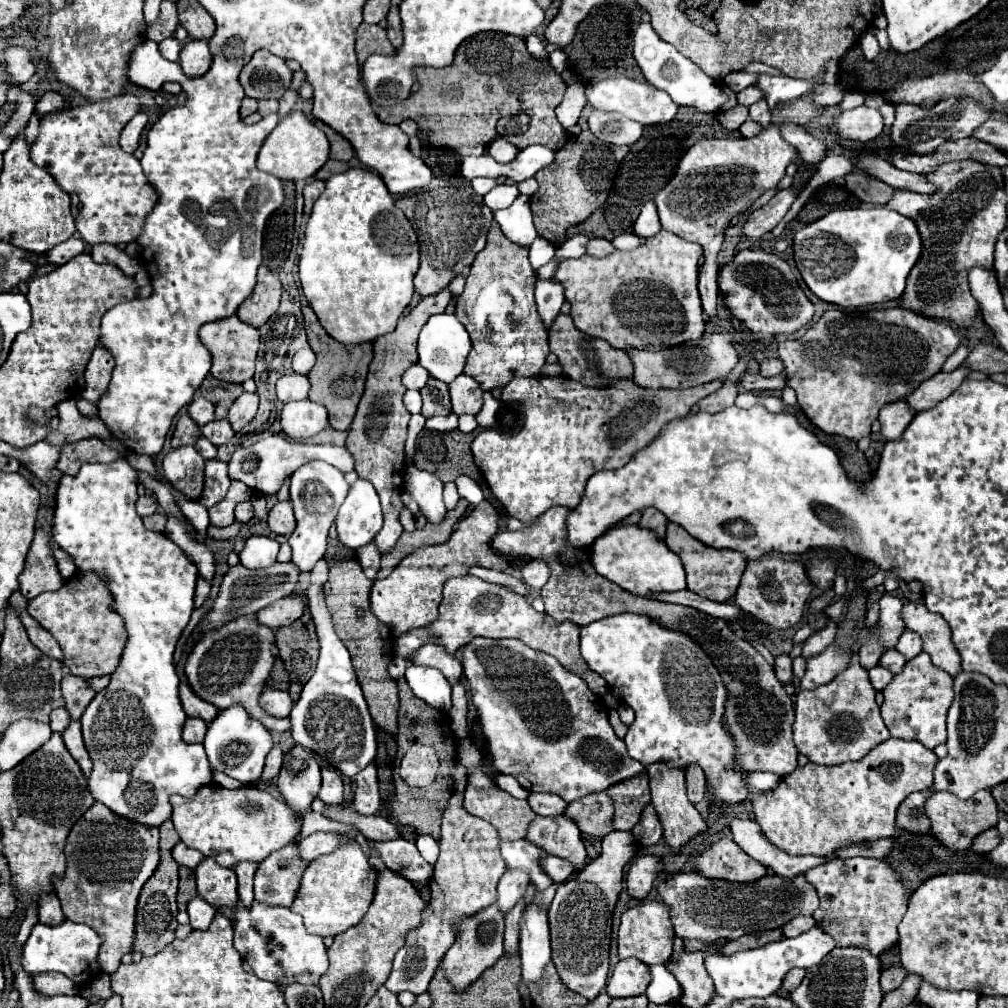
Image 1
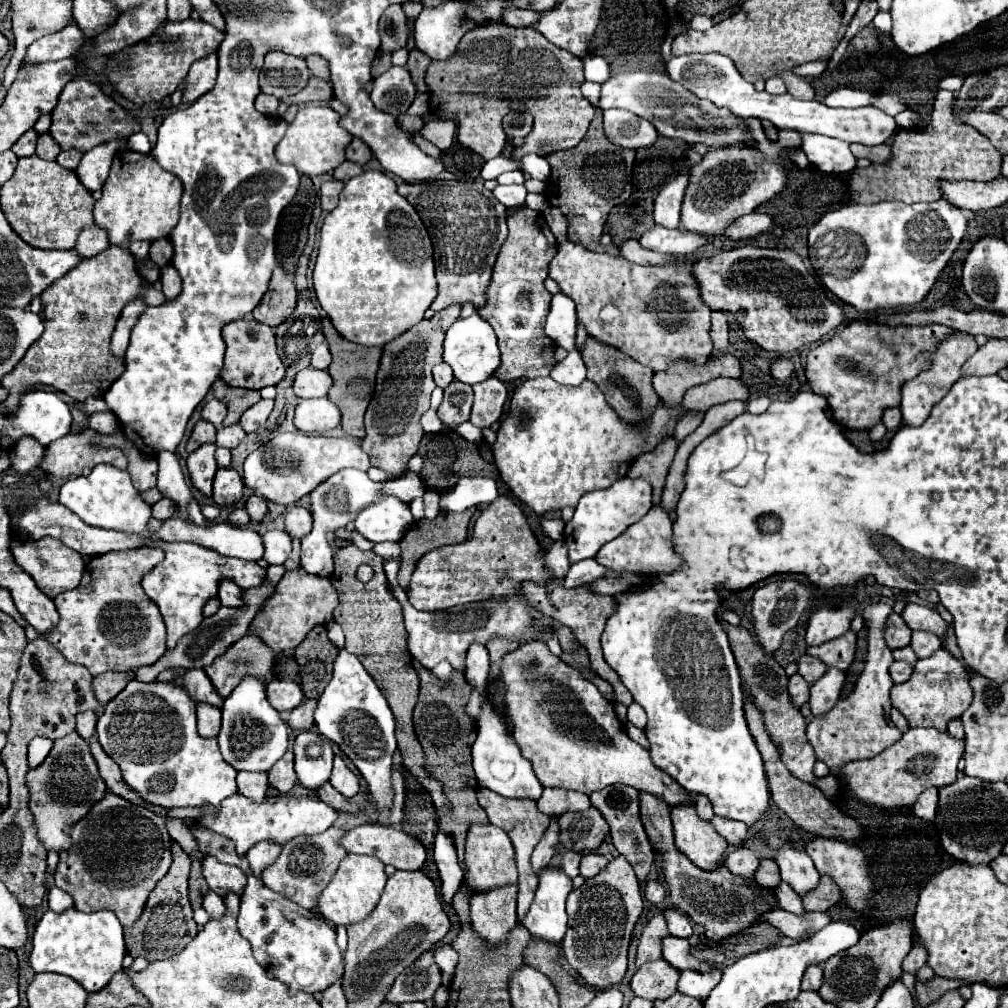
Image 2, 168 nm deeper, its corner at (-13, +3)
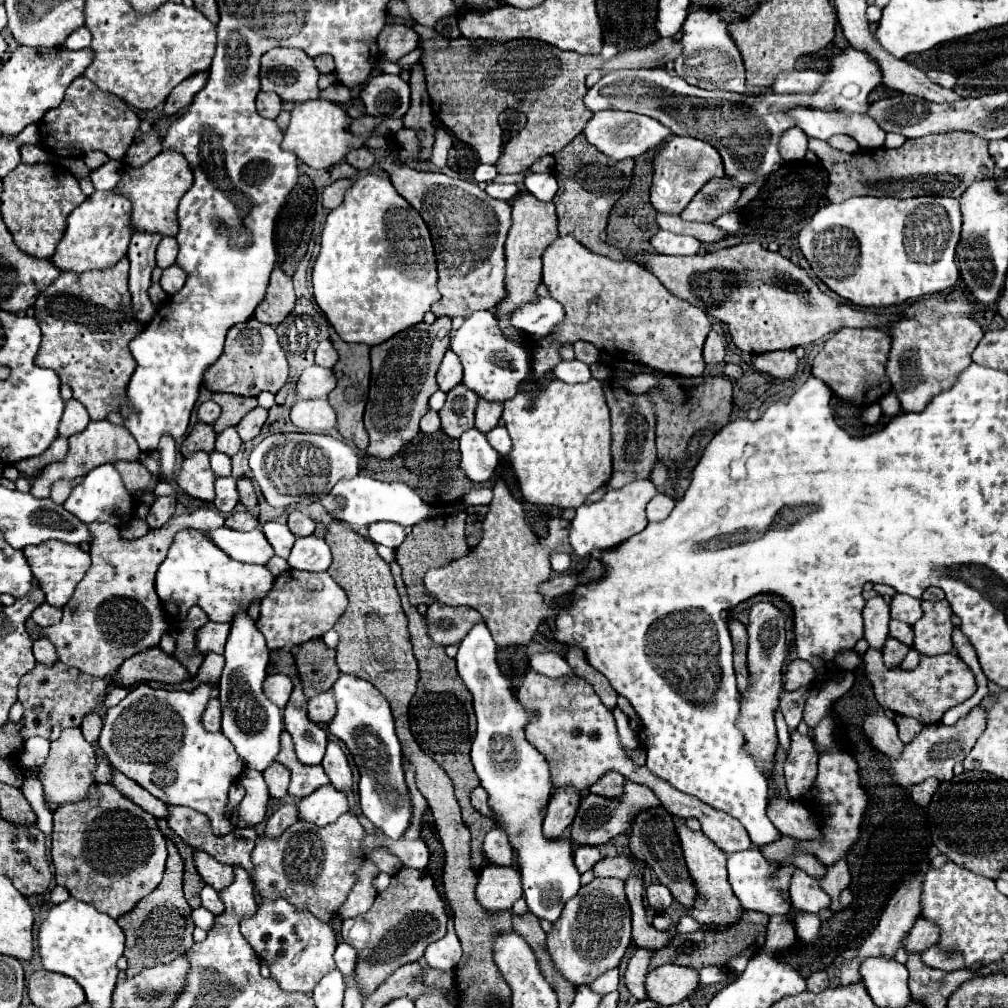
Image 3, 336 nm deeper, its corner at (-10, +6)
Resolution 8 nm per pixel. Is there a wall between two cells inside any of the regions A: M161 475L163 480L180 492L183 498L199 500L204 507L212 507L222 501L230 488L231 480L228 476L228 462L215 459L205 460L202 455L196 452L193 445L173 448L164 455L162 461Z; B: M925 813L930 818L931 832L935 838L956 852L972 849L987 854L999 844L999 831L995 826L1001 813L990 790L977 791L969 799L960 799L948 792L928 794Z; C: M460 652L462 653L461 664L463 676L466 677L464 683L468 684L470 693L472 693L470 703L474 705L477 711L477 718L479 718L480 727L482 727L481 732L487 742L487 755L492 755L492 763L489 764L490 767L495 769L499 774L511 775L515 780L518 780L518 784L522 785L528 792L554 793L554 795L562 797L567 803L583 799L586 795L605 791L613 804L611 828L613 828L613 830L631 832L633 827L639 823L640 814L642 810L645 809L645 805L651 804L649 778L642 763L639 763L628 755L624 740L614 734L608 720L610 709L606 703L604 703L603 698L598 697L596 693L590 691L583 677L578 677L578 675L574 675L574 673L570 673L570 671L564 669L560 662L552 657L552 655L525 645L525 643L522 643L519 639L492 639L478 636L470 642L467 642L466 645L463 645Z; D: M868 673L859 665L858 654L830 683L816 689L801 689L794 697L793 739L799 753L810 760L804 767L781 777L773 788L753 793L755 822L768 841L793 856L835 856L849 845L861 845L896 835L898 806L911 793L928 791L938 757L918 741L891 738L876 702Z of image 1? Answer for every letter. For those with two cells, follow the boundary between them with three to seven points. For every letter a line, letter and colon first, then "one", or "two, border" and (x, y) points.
A: two, border (206, 460), (204, 463), (203, 490), (198, 499)
B: two, border (994, 827), (982, 830), (970, 842), (971, 848)
C: two, border (644, 772), (615, 782), (604, 790)
D: two, border (890, 738), (856, 760), (836, 764), (810, 762)

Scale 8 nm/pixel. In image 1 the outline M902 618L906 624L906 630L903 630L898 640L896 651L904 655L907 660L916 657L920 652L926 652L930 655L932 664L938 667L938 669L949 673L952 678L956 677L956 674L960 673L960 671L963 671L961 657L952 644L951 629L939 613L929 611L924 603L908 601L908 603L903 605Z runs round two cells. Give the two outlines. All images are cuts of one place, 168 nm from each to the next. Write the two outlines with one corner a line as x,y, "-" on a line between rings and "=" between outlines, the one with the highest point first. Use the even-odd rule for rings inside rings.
908,601
903,605
902,618
906,630
915,631
923,642
923,652
928,653
938,669
951,677
963,671
961,657
952,644
951,629
939,613
933,613
924,603
=
903,630
896,645
896,651
904,655
907,660
916,657
920,652
923,652
923,642
920,635
915,631

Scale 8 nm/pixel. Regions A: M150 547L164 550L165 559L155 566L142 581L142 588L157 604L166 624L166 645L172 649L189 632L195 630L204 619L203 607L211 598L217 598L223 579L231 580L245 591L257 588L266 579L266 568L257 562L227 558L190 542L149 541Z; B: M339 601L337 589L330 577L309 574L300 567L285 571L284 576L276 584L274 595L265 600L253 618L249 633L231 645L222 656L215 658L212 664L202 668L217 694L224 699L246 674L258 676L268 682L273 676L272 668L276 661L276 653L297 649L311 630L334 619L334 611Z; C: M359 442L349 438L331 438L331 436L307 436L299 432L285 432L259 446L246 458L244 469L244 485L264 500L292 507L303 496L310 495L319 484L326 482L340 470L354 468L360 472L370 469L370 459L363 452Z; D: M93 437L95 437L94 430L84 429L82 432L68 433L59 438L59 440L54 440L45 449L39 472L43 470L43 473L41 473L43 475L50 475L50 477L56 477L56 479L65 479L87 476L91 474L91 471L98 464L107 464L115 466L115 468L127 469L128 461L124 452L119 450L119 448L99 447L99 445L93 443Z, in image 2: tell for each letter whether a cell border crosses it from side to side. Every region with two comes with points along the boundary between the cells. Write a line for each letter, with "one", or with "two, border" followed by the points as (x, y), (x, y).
A: one
B: two, border (249, 633), (256, 635), (275, 653)
C: one
D: one

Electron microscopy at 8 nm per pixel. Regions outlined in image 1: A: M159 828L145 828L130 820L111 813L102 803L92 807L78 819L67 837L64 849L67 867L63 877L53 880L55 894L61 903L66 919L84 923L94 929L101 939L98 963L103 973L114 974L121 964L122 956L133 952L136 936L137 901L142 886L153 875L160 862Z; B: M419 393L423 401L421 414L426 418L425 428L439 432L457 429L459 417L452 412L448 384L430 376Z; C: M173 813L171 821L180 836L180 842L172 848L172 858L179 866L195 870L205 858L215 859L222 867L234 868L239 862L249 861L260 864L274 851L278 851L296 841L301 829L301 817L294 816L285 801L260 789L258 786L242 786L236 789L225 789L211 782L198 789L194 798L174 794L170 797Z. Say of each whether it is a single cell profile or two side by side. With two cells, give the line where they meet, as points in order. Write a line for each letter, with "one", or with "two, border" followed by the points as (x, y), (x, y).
A: one
B: two, border (453, 412), (439, 415), (426, 418)
C: two, border (180, 841), (198, 850), (205, 857)

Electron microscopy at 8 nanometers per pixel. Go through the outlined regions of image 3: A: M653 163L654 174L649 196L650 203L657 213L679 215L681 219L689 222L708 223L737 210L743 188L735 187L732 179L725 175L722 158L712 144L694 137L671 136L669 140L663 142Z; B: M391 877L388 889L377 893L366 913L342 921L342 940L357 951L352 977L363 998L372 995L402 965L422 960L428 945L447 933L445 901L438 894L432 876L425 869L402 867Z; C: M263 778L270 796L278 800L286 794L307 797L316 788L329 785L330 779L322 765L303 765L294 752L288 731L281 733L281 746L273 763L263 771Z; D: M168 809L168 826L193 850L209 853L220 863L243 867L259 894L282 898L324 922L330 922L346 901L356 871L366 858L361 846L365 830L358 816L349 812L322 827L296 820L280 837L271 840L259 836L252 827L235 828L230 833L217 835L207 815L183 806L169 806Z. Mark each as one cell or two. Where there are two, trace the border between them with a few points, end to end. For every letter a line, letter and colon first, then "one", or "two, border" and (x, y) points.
A: two, border (724, 174), (712, 177), (691, 198), (679, 215)
B: one
C: two, border (274, 760), (281, 762), (288, 770), (290, 775), (288, 792)
D: two, border (259, 836), (250, 853), (254, 869), (254, 881)

